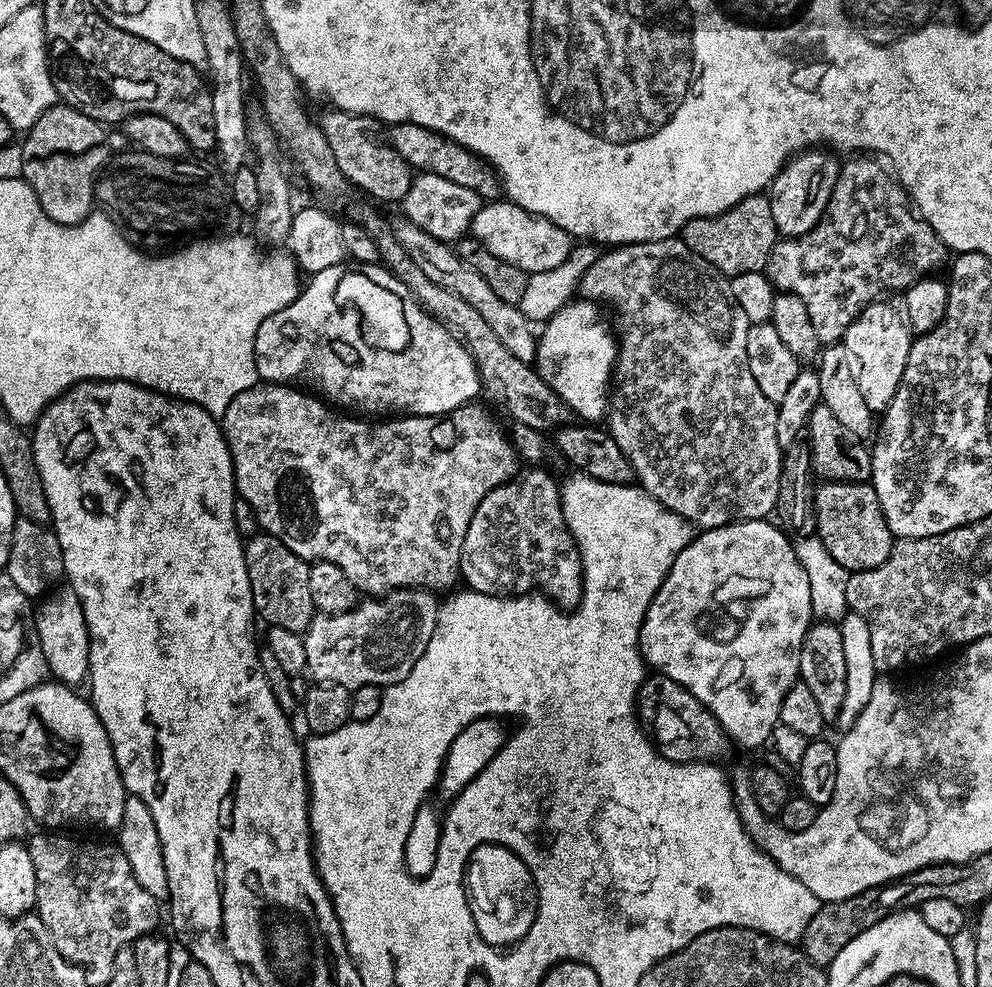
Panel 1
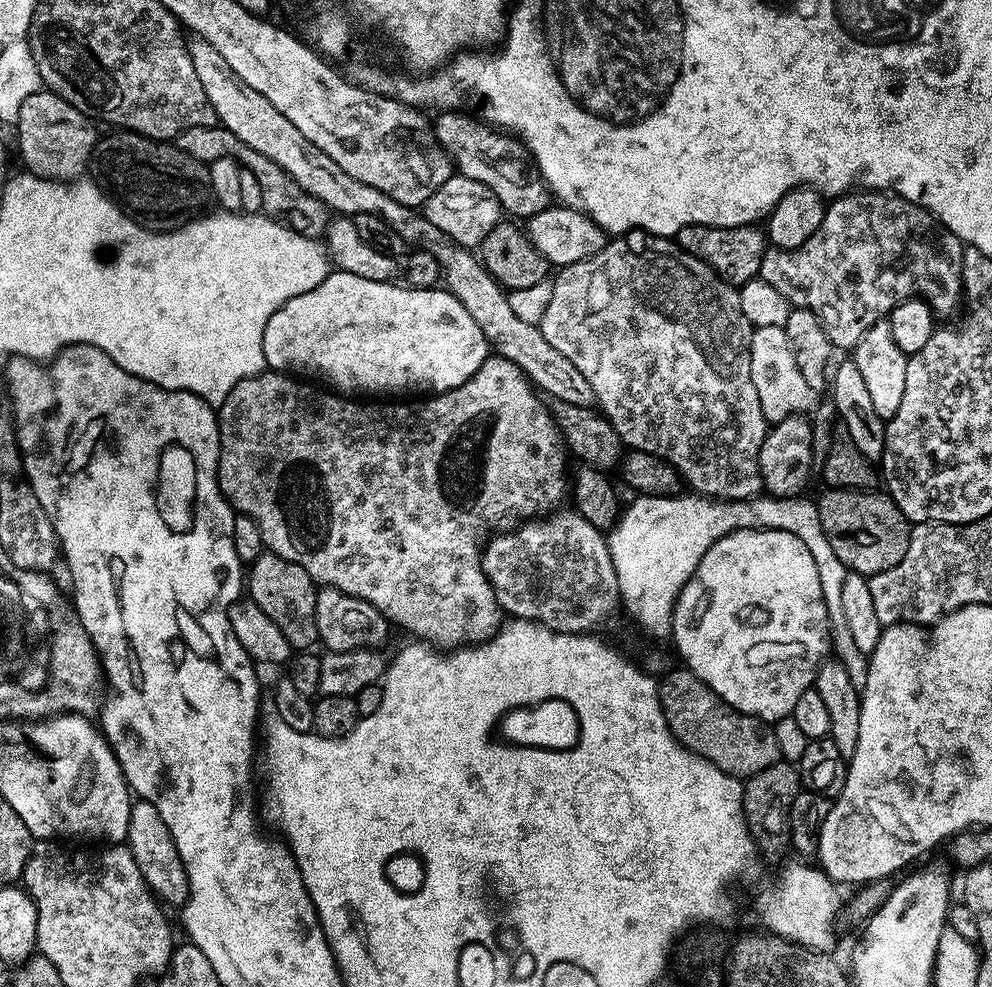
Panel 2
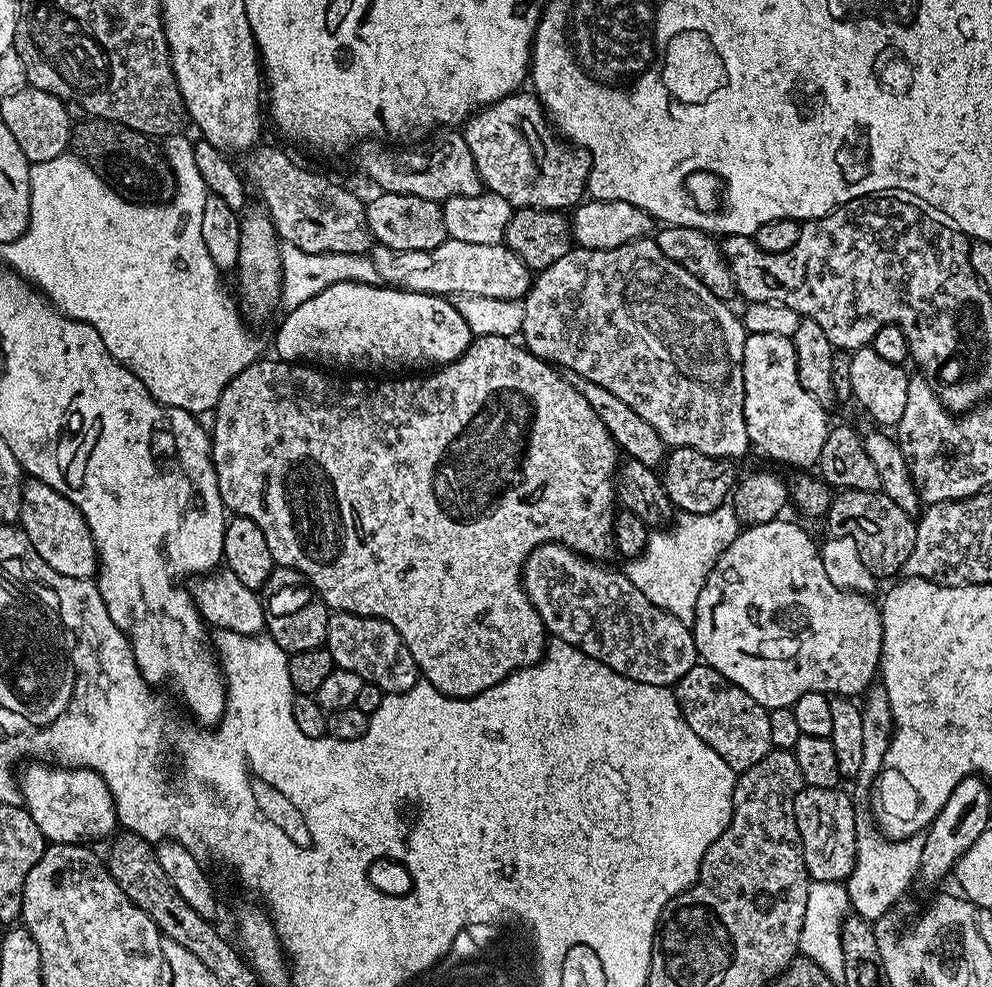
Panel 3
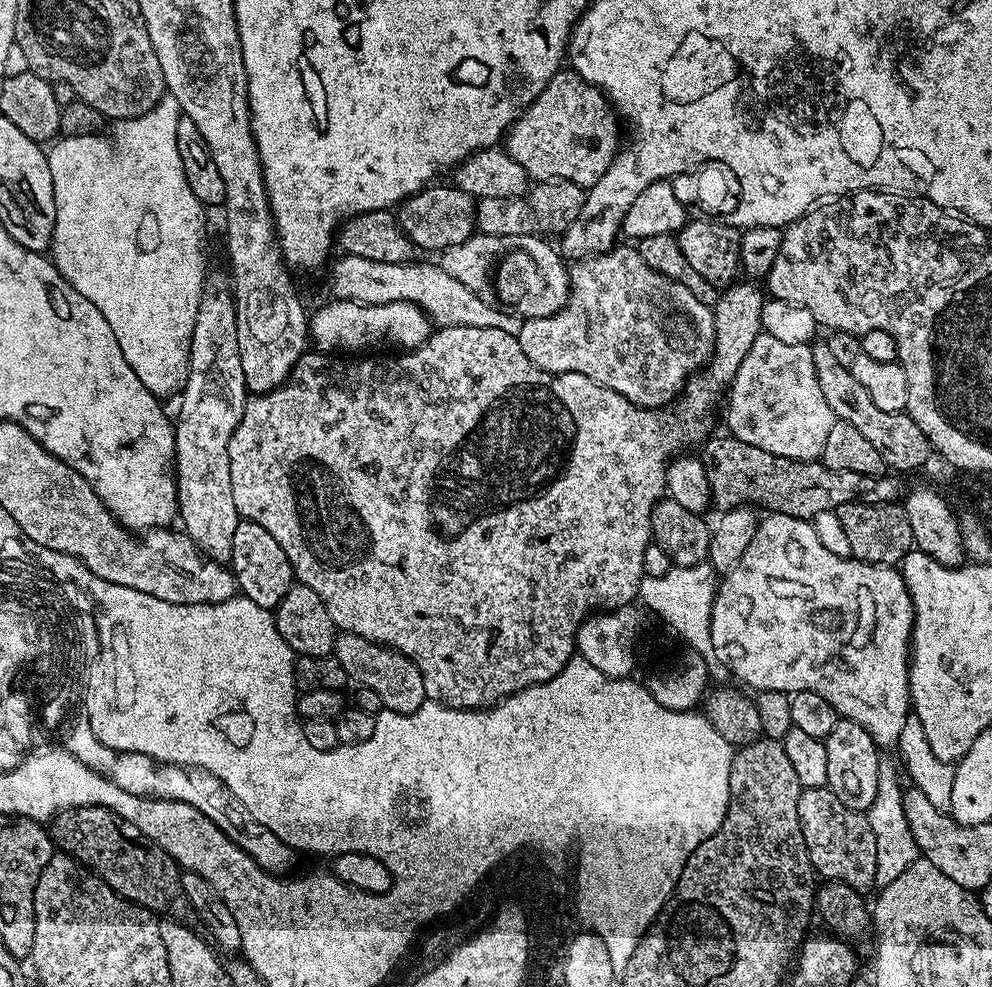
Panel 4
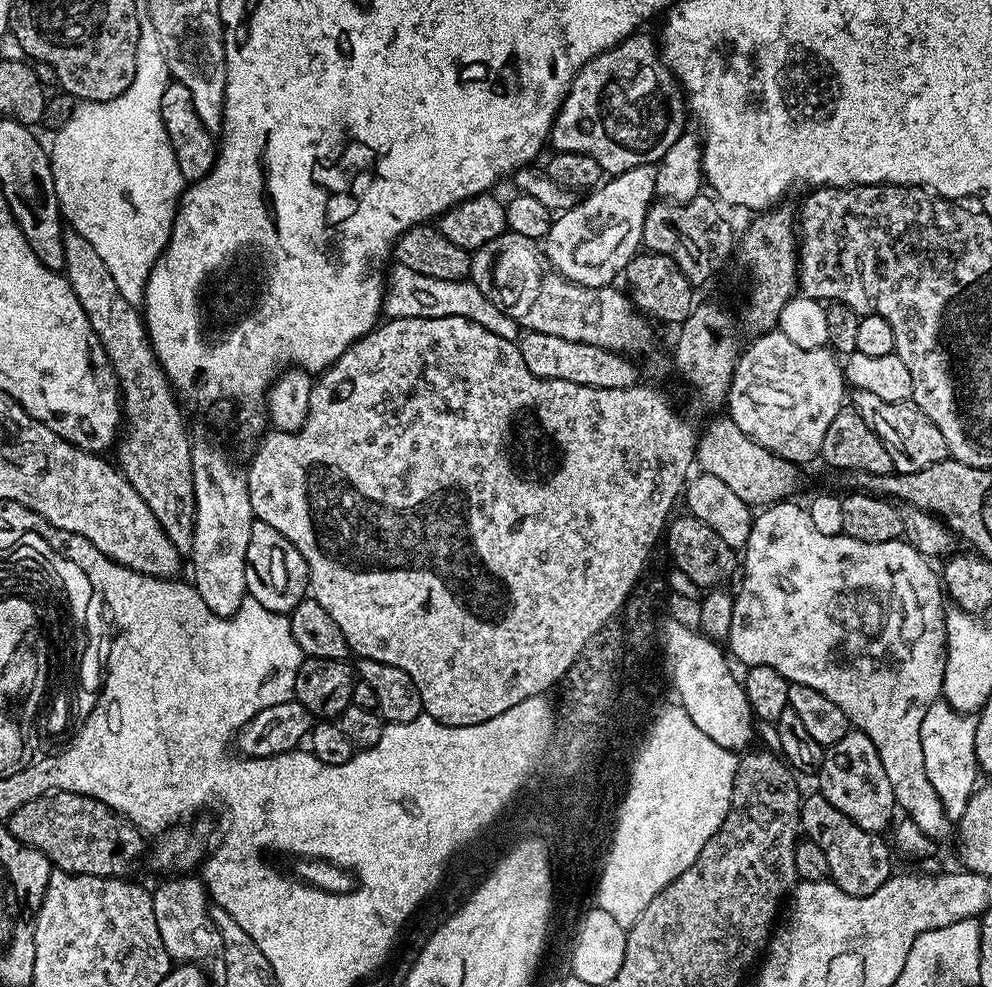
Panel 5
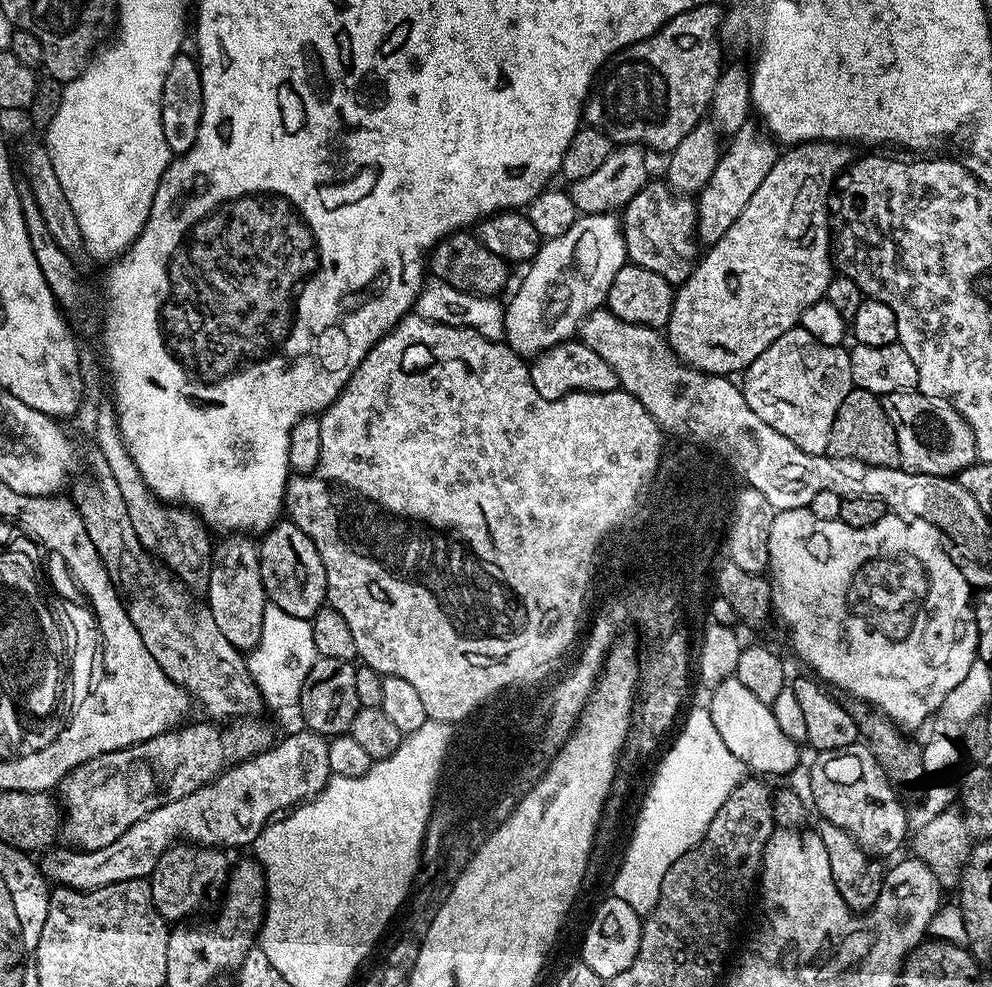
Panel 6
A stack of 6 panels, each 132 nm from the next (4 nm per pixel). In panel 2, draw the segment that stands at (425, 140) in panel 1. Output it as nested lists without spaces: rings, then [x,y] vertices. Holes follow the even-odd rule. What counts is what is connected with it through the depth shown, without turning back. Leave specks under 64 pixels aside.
[[[444,110],[437,116],[434,131],[440,149],[452,159],[459,175],[485,184],[498,198],[501,209],[512,215],[509,217],[529,218],[549,207],[548,186],[531,159],[525,158],[526,149],[519,140],[459,110]]]

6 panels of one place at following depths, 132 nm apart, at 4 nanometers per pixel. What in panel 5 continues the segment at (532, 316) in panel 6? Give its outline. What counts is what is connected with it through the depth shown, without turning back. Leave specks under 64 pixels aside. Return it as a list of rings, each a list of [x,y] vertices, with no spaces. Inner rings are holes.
[[[643,164],[626,170],[621,176],[605,179],[570,210],[559,213],[542,241],[553,268],[571,284],[587,288],[609,287],[641,247],[646,214],[657,195],[656,171],[653,165]]]

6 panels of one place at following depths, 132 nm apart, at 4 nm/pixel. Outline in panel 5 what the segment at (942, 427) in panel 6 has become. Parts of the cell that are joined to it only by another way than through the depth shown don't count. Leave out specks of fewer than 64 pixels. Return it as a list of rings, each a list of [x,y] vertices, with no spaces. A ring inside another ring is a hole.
[[[856,392],[854,407],[857,414],[864,419],[866,426],[878,434],[878,438],[886,446],[892,459],[892,467],[897,473],[922,470],[926,466],[934,466],[934,462],[949,459],[946,438],[942,438],[942,430],[922,414],[922,410],[911,402],[882,402],[869,392]]]

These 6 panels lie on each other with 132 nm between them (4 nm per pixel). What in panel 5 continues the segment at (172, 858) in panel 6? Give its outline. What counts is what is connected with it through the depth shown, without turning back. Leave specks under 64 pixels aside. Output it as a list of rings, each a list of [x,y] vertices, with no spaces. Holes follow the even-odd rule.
[[[180,874],[177,880],[168,880],[160,884],[152,892],[152,905],[154,906],[154,922],[158,922],[158,934],[162,934],[162,946],[166,946],[168,955],[173,961],[185,964],[203,966],[205,969],[216,970],[224,967],[224,947],[220,932],[214,926],[214,922],[208,913],[210,897],[207,888],[204,887],[203,879],[192,877],[192,874]]]

